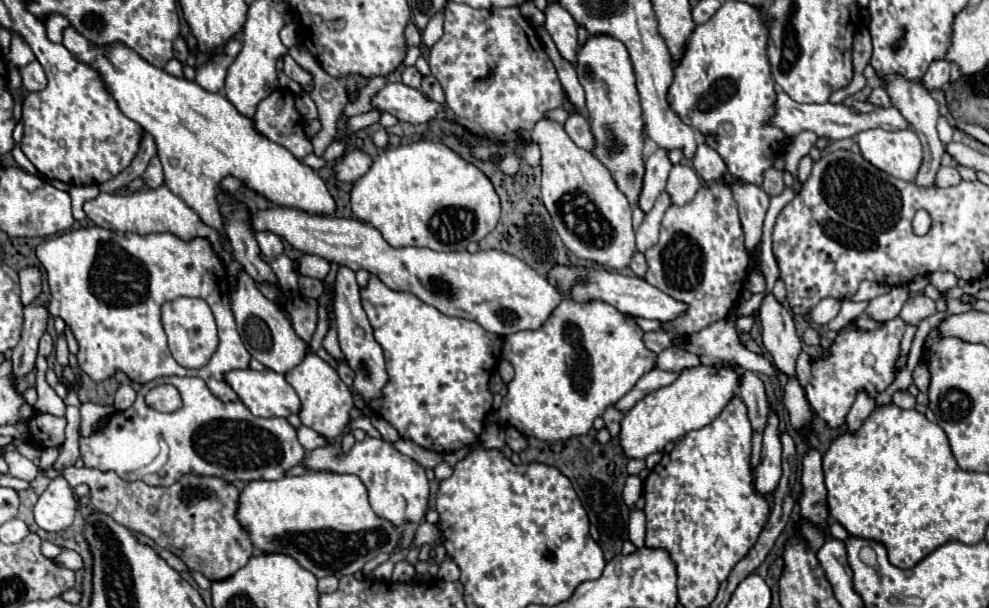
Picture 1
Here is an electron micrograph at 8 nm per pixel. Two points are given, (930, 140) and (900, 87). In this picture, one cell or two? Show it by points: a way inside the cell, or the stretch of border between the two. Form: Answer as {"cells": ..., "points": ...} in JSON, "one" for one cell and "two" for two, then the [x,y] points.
{"cells":"one","points":[[924,112],[912,108]]}

